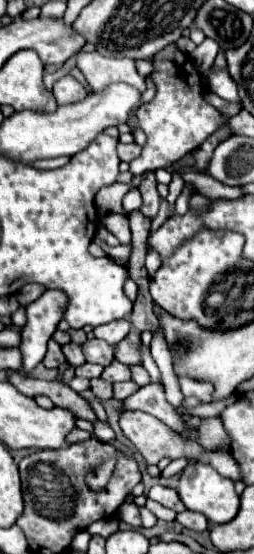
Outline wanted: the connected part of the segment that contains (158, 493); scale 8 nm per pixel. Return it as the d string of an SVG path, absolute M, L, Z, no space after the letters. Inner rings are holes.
M152 486L152 488L150 488L150 492L148 492L148 498L150 498L150 500L160 502L160 504L162 504L162 506L166 506L166 508L172 508L174 512L184 512L184 510L186 510L186 506L182 504L182 500L180 500L178 492L176 492L176 490L172 490L172 488Z

